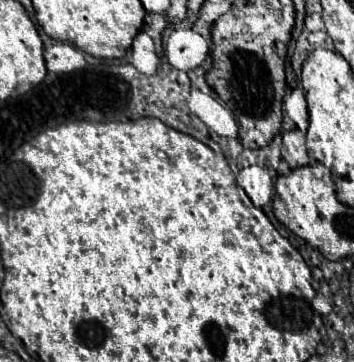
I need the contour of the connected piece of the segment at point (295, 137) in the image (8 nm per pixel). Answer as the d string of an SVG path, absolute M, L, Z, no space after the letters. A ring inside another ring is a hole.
M289 130L283 134L283 148L281 148L281 156L283 160L291 166L291 168L299 168L299 166L309 166L315 160L309 158L307 150L305 150L305 134L301 130Z

